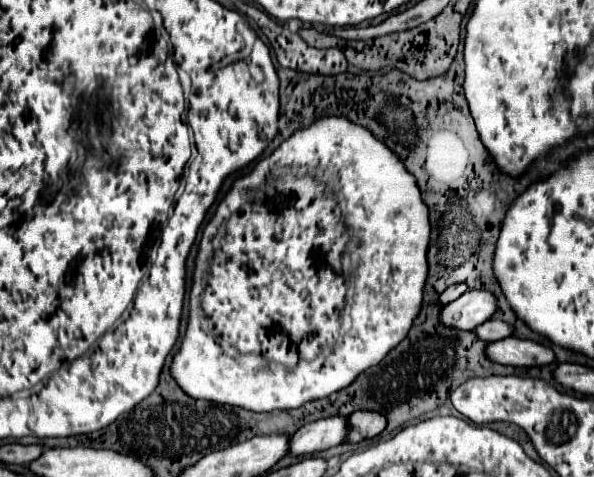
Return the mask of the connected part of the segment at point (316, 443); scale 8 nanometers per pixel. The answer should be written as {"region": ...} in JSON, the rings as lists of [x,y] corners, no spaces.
{"region":[[[331,416],[311,424],[305,424],[291,436],[289,450],[293,456],[321,452],[339,444],[345,444],[349,434],[349,418],[347,416]]]}

